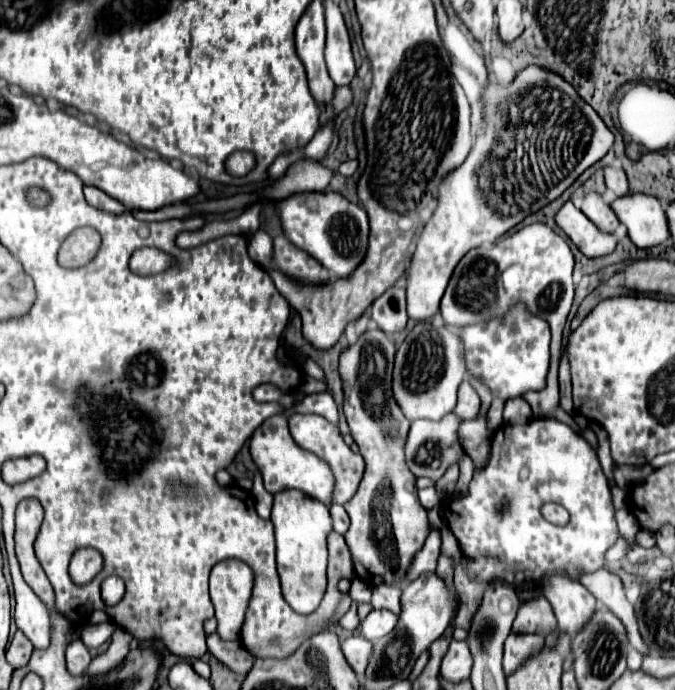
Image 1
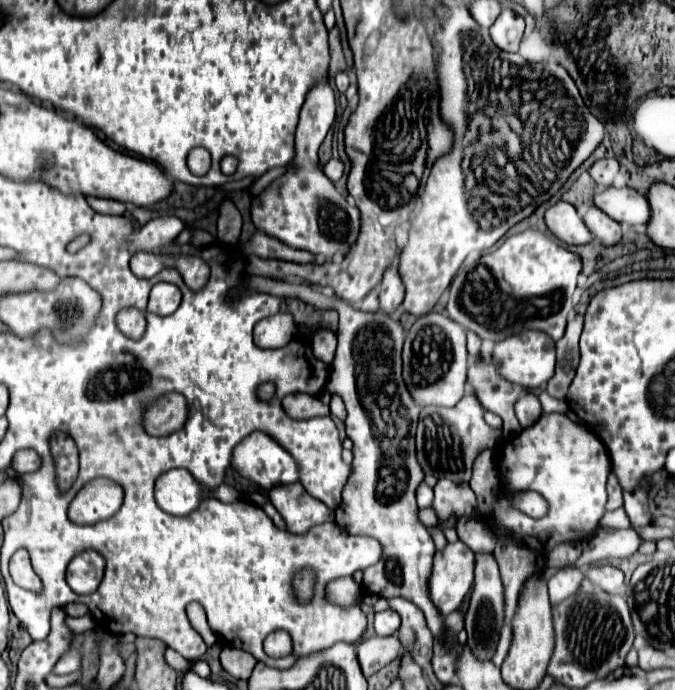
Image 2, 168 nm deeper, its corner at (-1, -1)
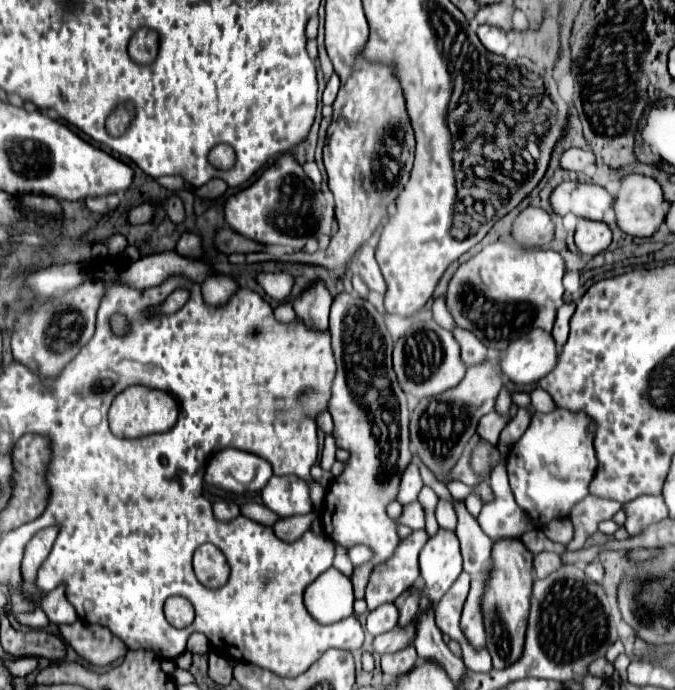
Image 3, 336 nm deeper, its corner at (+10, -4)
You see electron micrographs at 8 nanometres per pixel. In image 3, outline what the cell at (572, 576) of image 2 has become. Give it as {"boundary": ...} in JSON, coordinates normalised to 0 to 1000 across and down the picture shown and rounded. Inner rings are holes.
{"boundary":[[[801,800],[801,803],[796,803],[790,817],[793,817],[793,835],[796,835],[796,838],[807,838],[807,835],[813,835],[816,829],[822,829],[825,823],[834,820],[831,806],[822,803],[822,800]]]}

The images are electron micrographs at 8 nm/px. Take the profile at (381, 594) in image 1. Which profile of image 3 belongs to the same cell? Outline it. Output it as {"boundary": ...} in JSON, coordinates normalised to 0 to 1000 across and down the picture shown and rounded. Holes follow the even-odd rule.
{"boundary":[[[600,855],[588,870],[585,870],[585,878],[591,884],[591,907],[600,907],[600,904],[609,904],[618,893],[618,861],[612,855]]]}

